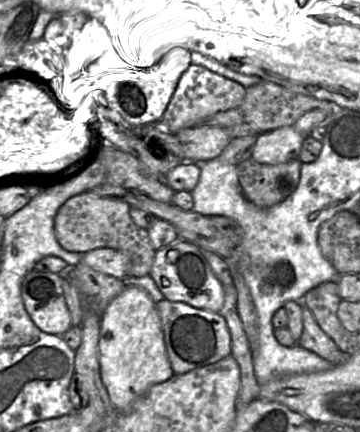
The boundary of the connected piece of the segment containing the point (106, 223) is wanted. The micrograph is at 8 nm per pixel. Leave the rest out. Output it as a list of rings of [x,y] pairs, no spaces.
[[[84,191],[68,198],[56,211],[54,233],[59,243],[72,252],[88,252],[95,248],[109,247],[120,250],[129,258],[128,276],[148,275],[154,260],[153,248],[146,229],[139,227],[129,214],[129,204],[117,197],[100,195],[94,191]]]

